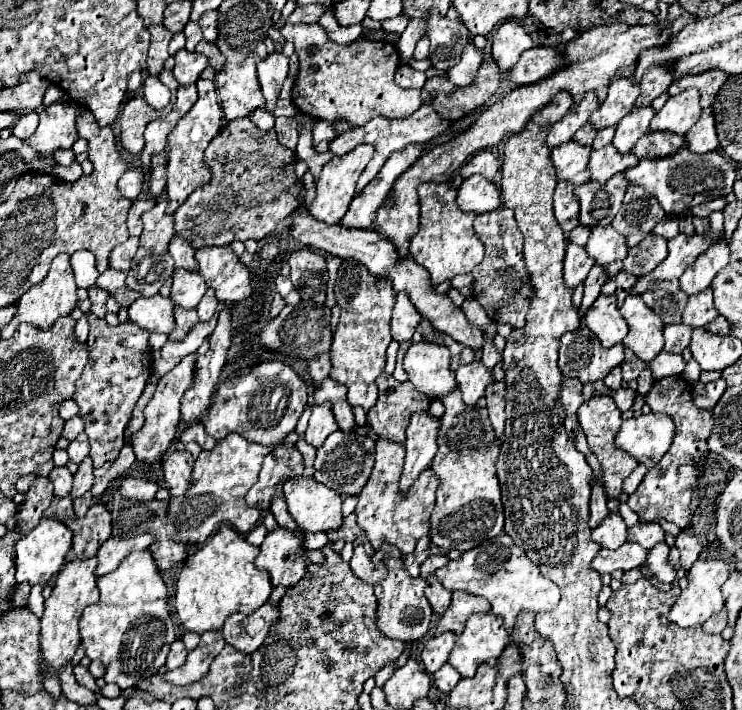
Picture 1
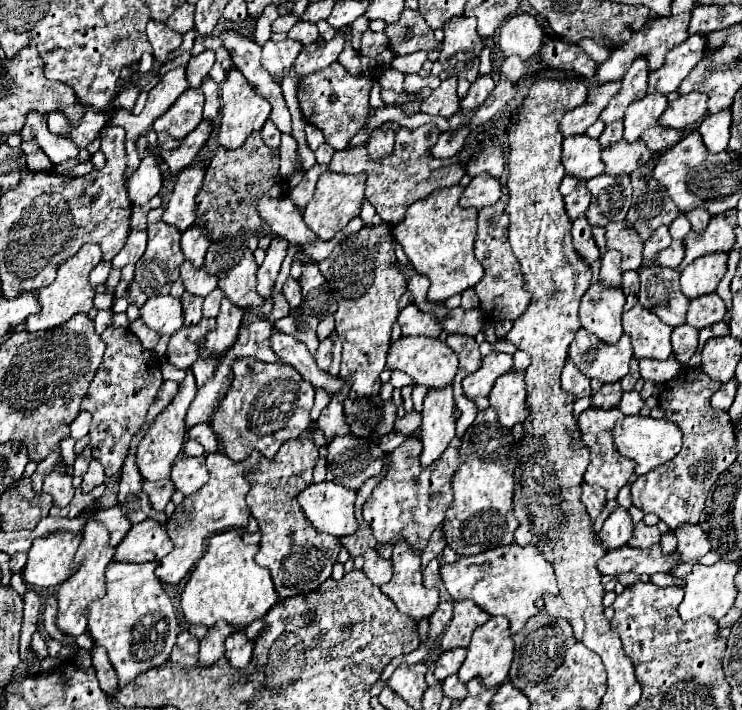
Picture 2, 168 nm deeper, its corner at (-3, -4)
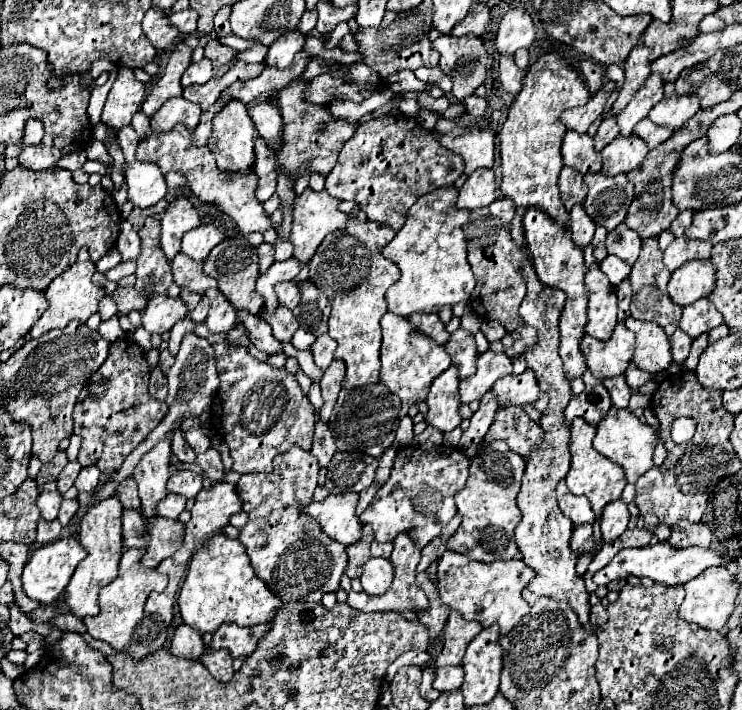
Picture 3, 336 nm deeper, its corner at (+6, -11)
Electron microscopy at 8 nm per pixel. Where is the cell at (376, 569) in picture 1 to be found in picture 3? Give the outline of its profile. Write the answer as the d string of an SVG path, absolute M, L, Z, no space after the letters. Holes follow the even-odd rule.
M371 557L363 565L363 573L359 579L369 595L381 595L389 589L389 583L393 581L393 567L383 557Z

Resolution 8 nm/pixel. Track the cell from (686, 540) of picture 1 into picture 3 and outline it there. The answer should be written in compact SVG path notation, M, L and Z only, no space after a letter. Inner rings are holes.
M677 523L677 527L671 527L669 545L677 549L685 547L709 547L713 541L713 533L703 523Z

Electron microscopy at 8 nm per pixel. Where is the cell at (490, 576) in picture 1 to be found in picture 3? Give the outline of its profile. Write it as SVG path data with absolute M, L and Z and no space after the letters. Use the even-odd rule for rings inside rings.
M445 551L437 567L437 589L441 601L459 611L467 621L479 621L483 627L497 623L501 635L507 635L529 613L529 605L523 601L521 593L535 575L537 573L521 559L493 563L463 561L459 565L459 553Z

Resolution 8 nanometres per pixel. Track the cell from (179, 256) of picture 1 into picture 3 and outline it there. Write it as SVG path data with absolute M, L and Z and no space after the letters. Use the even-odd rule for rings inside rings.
M199 225L197 229L191 229L183 235L181 253L191 259L203 261L209 255L209 251L223 239L225 235L215 225Z

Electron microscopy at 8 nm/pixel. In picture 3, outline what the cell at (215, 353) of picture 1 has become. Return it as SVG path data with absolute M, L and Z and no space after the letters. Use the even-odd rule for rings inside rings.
M219 289L207 291L205 297L211 303L209 315L205 319L205 325L207 325L209 333L211 335L217 335L217 333L227 333L229 329L233 329L235 327L235 319L237 319L235 307L227 303L227 299L221 295Z

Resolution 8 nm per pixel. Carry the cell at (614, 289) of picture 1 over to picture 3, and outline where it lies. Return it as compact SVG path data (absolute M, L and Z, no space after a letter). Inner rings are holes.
M623 279L623 283L617 287L619 297L619 321L629 317L629 301L631 301L631 285L629 279Z

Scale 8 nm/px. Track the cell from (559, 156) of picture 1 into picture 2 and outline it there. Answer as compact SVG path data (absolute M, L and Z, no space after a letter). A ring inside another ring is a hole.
M586 134L566 136L562 144L562 164L568 174L590 180L604 172L600 152L602 152L600 142L588 138Z

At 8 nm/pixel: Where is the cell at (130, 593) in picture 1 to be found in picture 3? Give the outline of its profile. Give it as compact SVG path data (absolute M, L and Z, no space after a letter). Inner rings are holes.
M143 549L123 551L119 561L119 575L99 591L99 607L101 607L99 615L83 619L87 633L93 639L101 639L109 643L117 653L131 655L131 659L135 661L141 661L147 655L161 649L169 635L169 627L165 623L155 623L155 619L143 611L143 605L149 593L165 589L167 575L159 573L157 569L141 567L139 563L141 555L143 555Z

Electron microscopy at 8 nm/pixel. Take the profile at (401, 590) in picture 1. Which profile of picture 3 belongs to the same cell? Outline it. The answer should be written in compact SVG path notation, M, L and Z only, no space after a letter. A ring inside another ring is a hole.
M397 535L397 539L393 541L393 553L391 553L391 563L393 563L393 569L395 569L395 577L393 577L393 583L389 587L387 593L383 595L369 595L365 591L361 593L355 593L355 591L349 591L347 595L347 603L353 607L353 609L359 609L359 611L399 611L399 613L405 613L405 611L421 611L429 605L425 593L417 587L415 583L415 567L419 563L419 557L421 557L421 551L415 547L415 543L407 537L407 535Z

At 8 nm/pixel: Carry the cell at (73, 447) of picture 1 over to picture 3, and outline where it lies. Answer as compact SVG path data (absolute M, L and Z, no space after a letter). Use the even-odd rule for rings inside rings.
M69 461L67 463L67 467L59 473L59 479L57 479L57 487L59 487L61 493L65 493L67 489L73 487L73 481L77 479L79 471L81 471L81 465L77 461Z

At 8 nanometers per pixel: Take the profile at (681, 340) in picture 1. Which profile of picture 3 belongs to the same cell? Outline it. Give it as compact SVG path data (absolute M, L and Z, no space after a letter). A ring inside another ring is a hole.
M677 329L673 335L671 335L671 353L673 353L673 363L677 365L683 365L683 361L687 359L689 355L689 349L691 349L691 337L685 335L681 329Z

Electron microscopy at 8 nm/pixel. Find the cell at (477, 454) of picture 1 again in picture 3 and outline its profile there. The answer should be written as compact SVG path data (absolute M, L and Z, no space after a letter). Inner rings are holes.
M481 441L475 457L471 457L469 479L465 487L455 495L461 525L447 541L449 551L483 563L491 563L495 559L513 559L517 555L517 545L513 543L513 529L521 521L521 513L515 503L515 495L521 487L523 473L523 457L513 453L505 441Z

